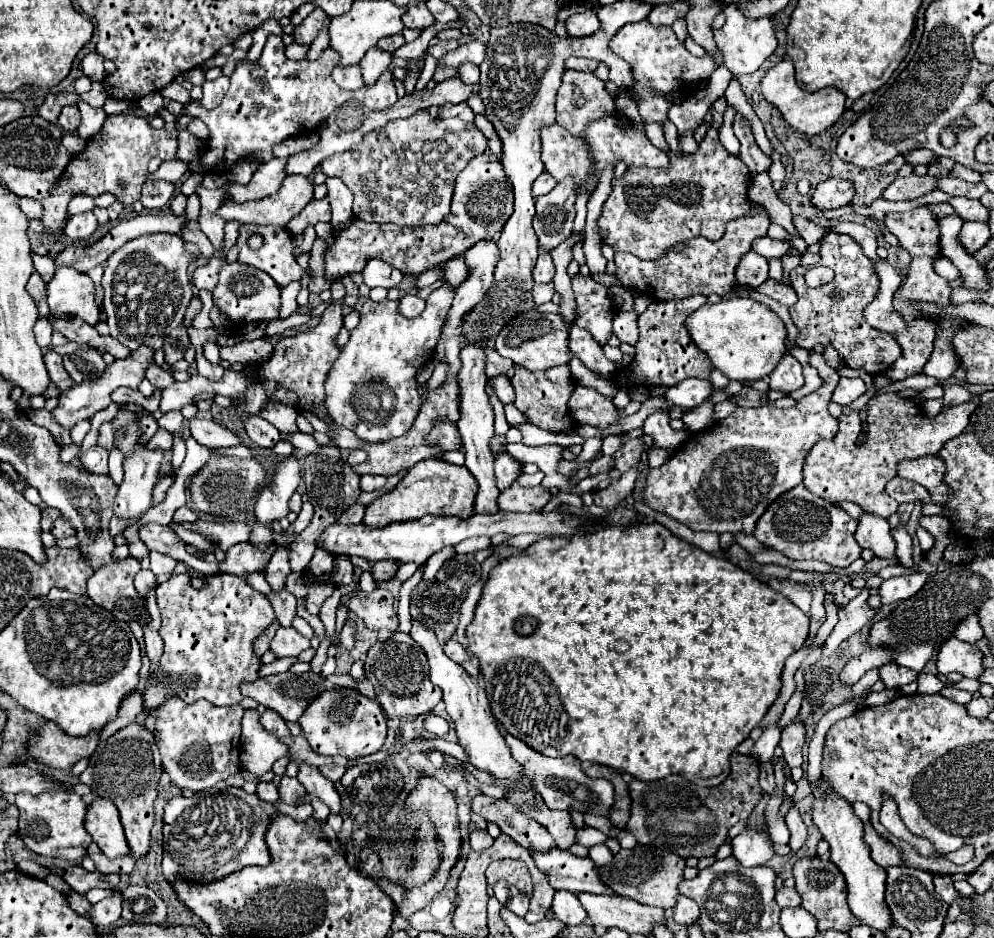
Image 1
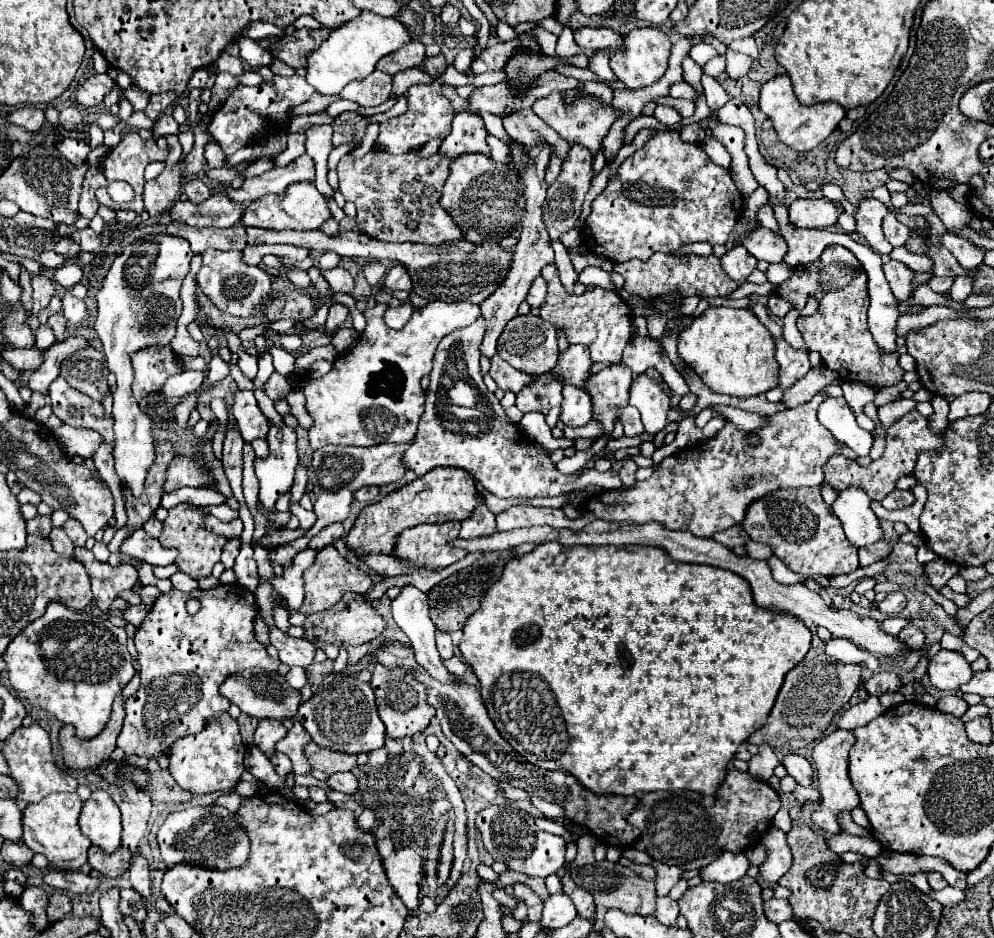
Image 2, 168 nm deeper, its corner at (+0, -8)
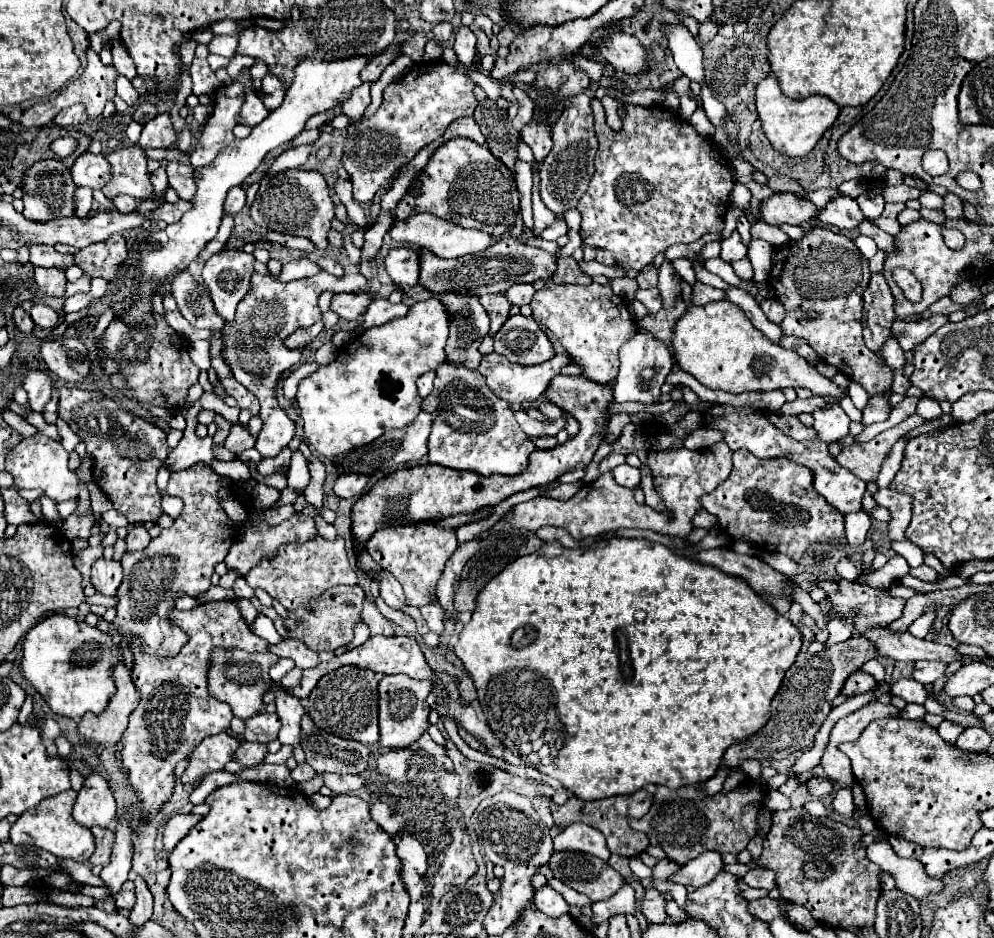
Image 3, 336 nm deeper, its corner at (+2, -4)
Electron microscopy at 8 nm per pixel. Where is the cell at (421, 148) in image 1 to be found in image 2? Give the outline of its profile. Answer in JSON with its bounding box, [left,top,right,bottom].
[337,150,463,246]

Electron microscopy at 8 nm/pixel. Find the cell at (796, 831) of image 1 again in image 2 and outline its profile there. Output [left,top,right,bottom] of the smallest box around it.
[759,826,791,884]

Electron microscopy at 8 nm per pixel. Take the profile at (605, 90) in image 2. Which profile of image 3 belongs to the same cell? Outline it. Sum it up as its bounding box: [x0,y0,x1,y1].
[541,82,599,218]

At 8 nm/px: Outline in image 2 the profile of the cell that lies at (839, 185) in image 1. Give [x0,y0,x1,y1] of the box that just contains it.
[789,198,843,228]

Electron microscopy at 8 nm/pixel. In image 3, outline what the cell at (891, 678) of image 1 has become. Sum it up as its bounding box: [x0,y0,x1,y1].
[843,670,877,696]

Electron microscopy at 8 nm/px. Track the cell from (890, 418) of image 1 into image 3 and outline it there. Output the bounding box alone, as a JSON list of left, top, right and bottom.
[837,414,925,482]

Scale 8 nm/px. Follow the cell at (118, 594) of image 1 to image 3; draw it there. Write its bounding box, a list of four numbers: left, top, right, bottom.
[91,558,123,596]

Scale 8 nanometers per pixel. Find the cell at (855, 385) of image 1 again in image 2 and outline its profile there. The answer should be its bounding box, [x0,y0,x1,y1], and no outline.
[817,398,873,456]

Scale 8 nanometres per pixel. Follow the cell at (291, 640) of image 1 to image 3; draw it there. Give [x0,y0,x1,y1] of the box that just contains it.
[269,640,319,668]

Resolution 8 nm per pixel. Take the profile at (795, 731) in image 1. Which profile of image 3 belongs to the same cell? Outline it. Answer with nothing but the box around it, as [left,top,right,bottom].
[805,776,833,796]

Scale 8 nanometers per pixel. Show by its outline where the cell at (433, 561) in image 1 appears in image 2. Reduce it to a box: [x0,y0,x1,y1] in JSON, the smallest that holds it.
[391,586,457,682]

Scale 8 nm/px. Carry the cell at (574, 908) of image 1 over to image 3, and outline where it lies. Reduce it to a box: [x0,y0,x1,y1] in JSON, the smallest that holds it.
[535,886,569,918]

